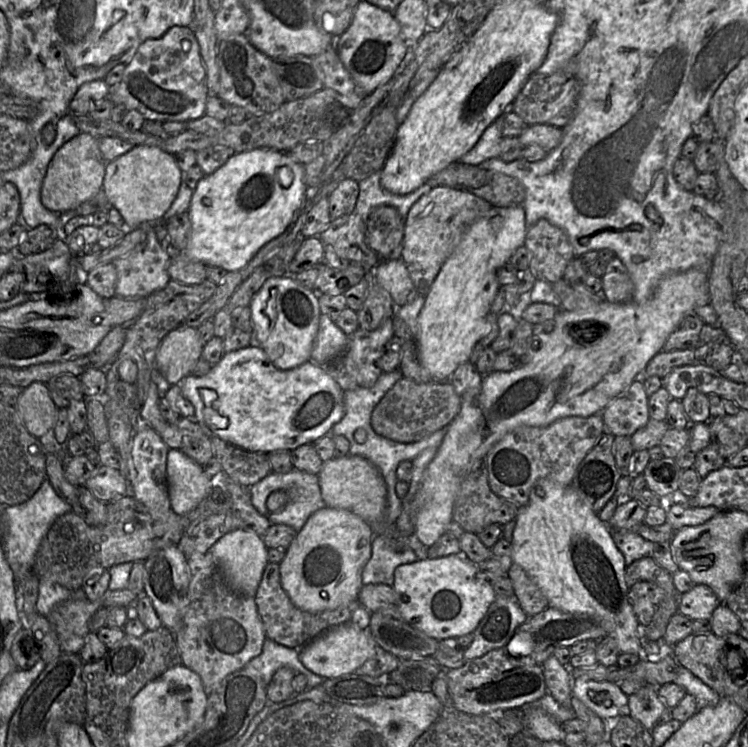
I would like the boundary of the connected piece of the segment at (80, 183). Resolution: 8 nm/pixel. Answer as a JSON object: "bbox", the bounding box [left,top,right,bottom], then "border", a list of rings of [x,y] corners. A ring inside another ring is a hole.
{"bbox":[41,133,106,213],"border":[[[80,133],[66,142],[48,165],[41,187],[41,202],[49,210],[62,213],[77,208],[93,197],[103,186],[106,162],[98,147],[98,140],[88,133]]]}

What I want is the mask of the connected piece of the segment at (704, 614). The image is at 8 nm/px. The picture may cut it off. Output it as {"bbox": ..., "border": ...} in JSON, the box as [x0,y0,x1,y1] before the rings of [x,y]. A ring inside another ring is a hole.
{"bbox":[678,584,721,620],"border":[[[695,584],[691,590],[681,594],[678,612],[691,620],[710,620],[721,601],[714,591],[705,584]]]}

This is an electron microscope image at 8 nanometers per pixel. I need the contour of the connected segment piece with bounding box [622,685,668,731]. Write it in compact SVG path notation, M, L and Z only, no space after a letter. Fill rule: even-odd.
M645 685L637 692L628 695L626 710L622 714L629 714L651 731L661 722L667 710L668 707L657 694L657 687Z

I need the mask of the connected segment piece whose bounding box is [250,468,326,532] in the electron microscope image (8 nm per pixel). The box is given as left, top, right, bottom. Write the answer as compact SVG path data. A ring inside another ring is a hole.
M292 468L287 473L270 472L263 479L250 487L251 502L257 511L267 516L271 524L286 524L298 532L306 523L307 519L325 505L320 492L318 476ZM277 490L285 490L290 495L288 504L280 510L269 512L266 508L266 499L270 493Z

